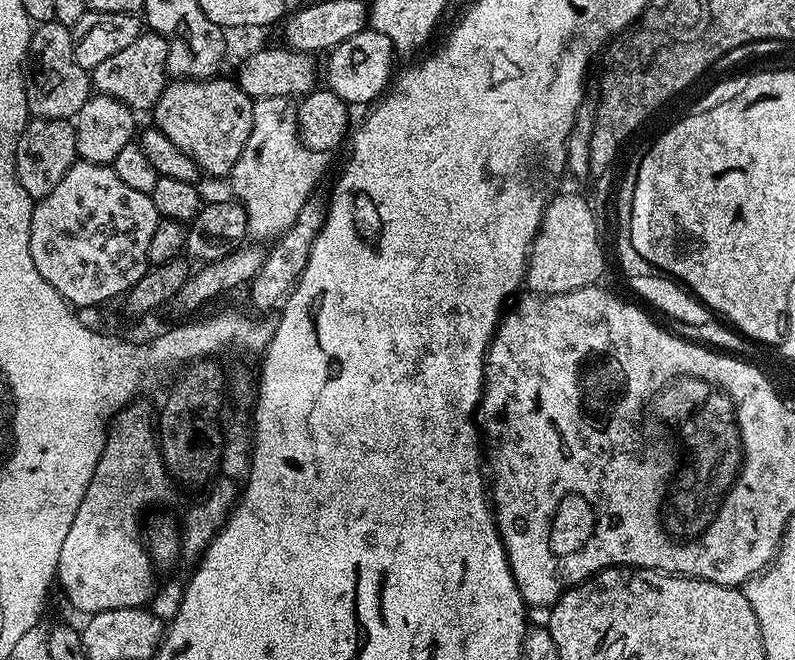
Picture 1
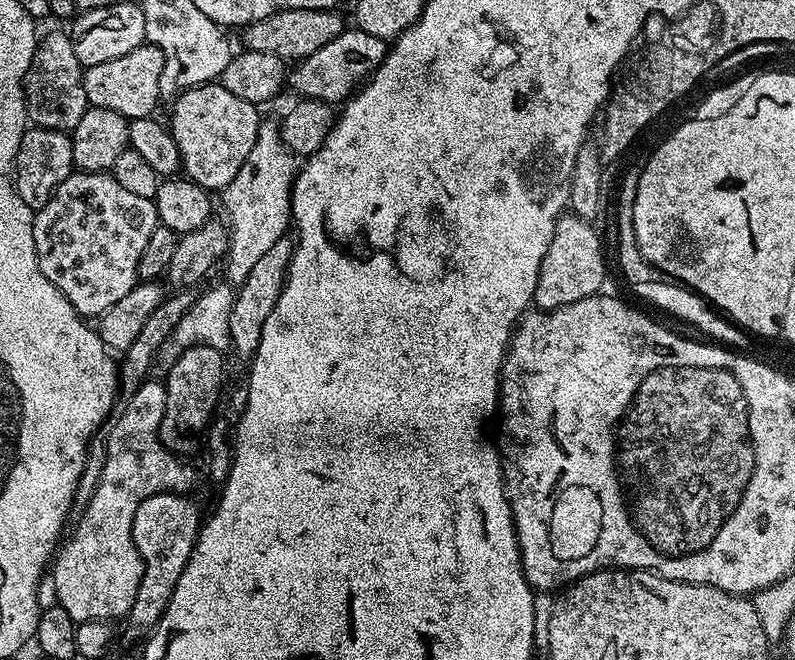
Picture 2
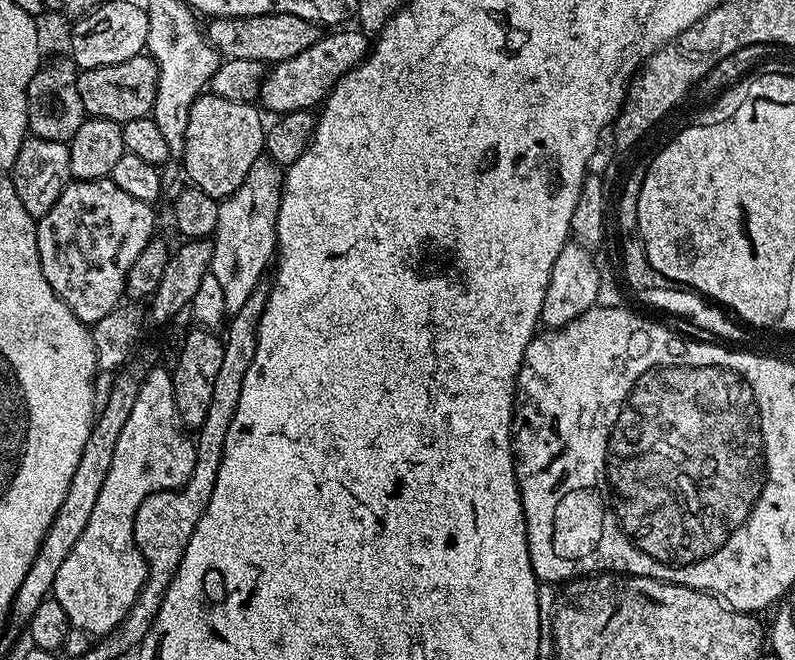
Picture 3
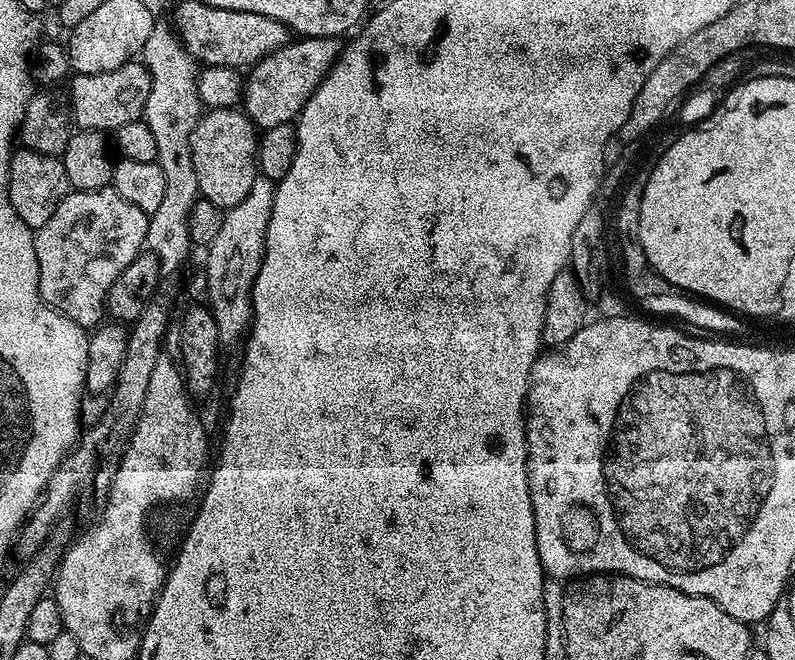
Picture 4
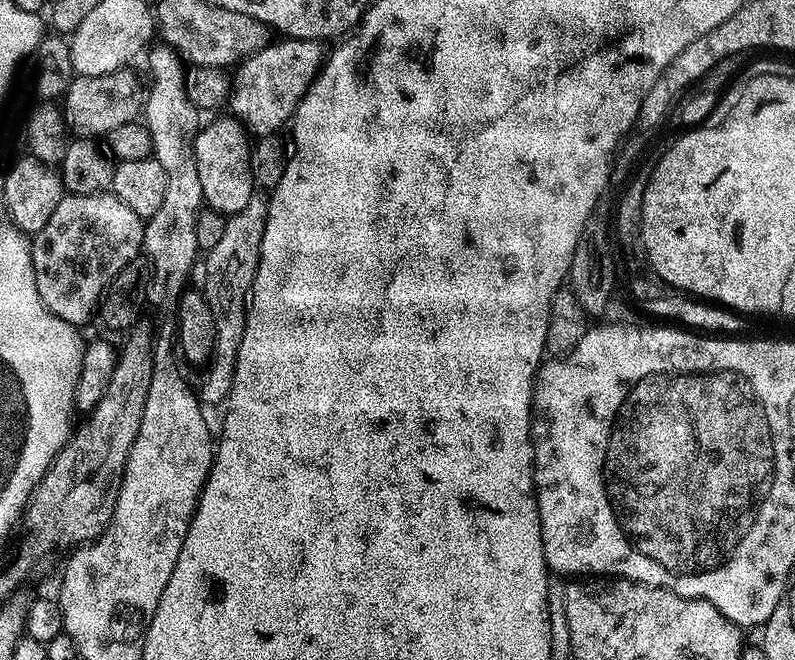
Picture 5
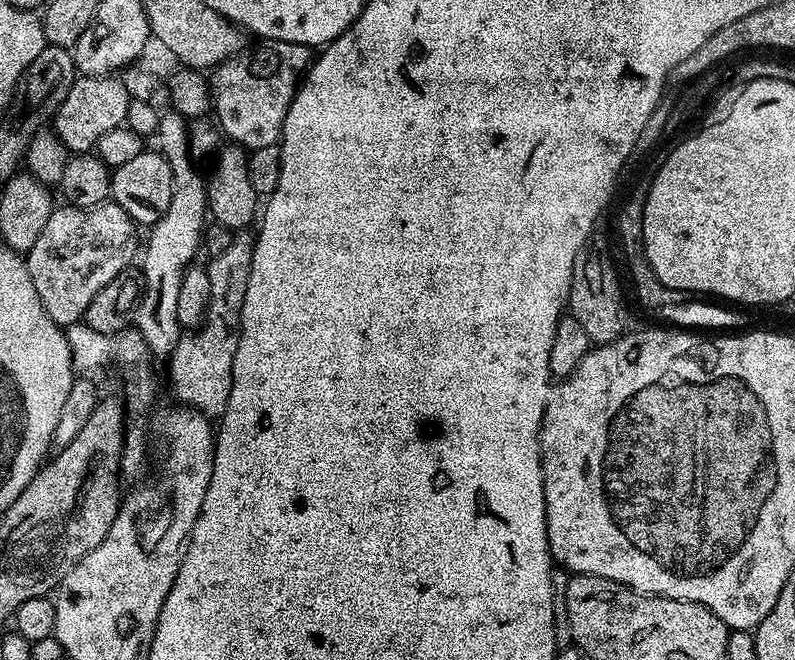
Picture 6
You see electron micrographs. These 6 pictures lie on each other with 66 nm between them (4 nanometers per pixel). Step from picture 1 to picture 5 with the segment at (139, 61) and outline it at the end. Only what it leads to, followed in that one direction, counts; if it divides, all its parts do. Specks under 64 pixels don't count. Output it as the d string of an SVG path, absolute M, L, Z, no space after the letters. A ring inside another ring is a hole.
M121 70L101 76L73 75L62 97L64 123L76 138L104 138L117 126L136 120L142 112L142 88L132 70Z

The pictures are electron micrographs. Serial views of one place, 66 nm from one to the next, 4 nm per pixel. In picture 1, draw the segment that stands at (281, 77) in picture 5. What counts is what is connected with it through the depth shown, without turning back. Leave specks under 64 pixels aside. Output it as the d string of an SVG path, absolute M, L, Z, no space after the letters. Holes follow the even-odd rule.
M365 26L358 34L354 34L354 38L346 38L346 42L334 46L331 52L327 53L325 60L328 61L325 64L323 61L322 64L323 83L350 106L371 105L384 94L393 77L392 56L394 57L394 49L390 38Z

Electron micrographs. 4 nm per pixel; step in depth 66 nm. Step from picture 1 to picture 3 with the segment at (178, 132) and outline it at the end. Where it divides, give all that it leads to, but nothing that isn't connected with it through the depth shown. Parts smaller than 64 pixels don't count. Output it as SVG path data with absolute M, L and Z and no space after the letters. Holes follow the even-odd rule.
M201 94L190 106L190 118L186 122L186 134L184 135L184 172L189 176L191 187L210 194L210 198L222 201L242 182L246 182L246 176L250 174L250 166L258 162L265 155L264 133L266 120L260 117L261 109L255 103L243 104L242 102L230 102L230 98L218 98L211 94Z

